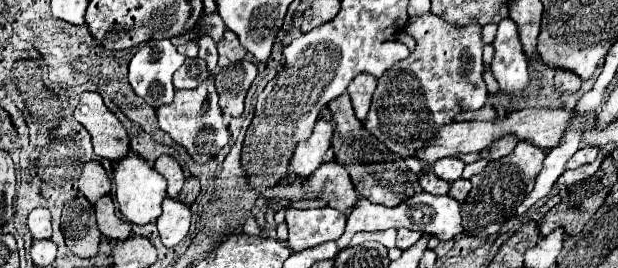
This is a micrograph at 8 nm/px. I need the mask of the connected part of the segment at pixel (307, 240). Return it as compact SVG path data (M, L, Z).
M313 208L313 210L287 210L285 214L289 226L287 248L291 252L301 252L319 246L329 240L337 240L345 230L347 216L335 208Z

